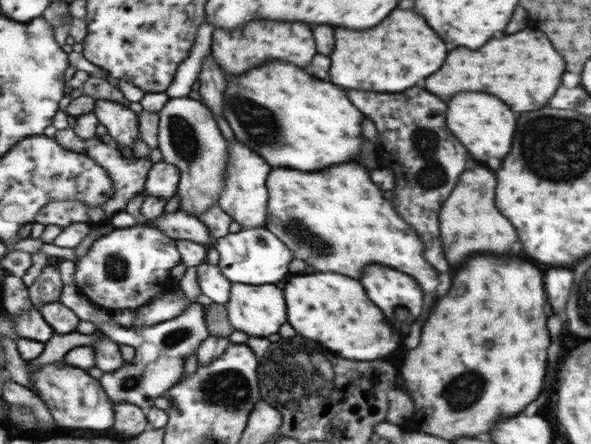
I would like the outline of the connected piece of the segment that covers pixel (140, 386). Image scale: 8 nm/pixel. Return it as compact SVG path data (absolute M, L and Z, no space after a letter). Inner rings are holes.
M76 284L64 285L62 301L75 311L82 321L95 324L106 337L111 337L119 344L135 347L136 357L133 362L126 362L115 372L104 372L99 379L114 403L135 403L144 410L155 407L157 399L167 395L171 386L175 386L185 376L187 356L199 351L201 343L209 337L204 315L205 305L199 303L189 305L180 317L150 327L133 329L132 326L123 327L117 321L113 321L109 312L98 307Z

